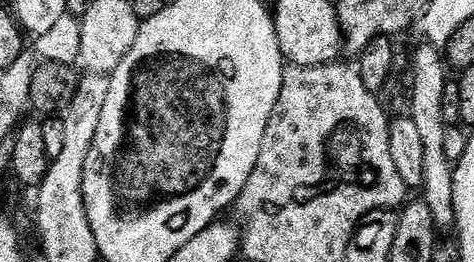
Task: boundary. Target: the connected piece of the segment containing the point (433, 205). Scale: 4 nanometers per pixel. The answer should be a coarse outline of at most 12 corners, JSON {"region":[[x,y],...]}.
{"region":[[413,54],[408,117],[423,140],[420,189],[438,228],[455,223],[453,167],[443,140],[447,63]]}

